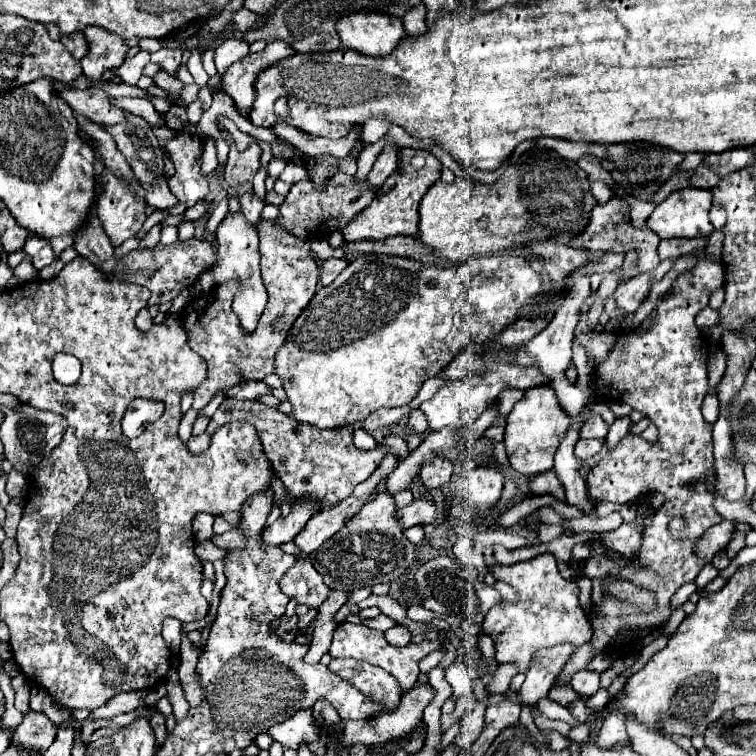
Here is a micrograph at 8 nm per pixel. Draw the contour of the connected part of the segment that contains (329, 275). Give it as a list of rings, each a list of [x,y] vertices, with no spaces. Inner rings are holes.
[[[335,257],[325,259],[323,265],[321,265],[321,283],[323,283],[323,287],[331,285],[333,279],[335,279],[347,265],[349,265],[347,259],[335,259]]]

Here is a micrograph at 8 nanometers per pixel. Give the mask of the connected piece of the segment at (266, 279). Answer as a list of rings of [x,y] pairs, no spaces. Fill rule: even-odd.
[[[261,221],[257,225],[259,235],[259,253],[261,253],[261,277],[269,295],[267,307],[255,333],[245,335],[239,329],[239,319],[231,309],[231,299],[235,295],[235,281],[227,285],[213,287],[209,293],[193,299],[183,311],[183,327],[189,335],[189,345],[201,359],[207,363],[207,379],[193,391],[193,409],[201,411],[217,389],[227,391],[229,387],[241,381],[261,381],[265,375],[273,373],[273,357],[275,351],[285,343],[285,337],[295,321],[295,317],[307,307],[311,297],[315,295],[317,285],[317,263],[309,259],[309,241],[299,241],[299,237],[291,237],[285,229],[275,225],[273,221]]]

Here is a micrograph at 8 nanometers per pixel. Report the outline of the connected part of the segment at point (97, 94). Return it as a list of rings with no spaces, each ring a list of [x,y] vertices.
[[[61,89],[59,97],[73,109],[73,113],[83,115],[93,123],[113,125],[115,121],[123,121],[125,117],[121,109],[115,109],[111,105],[109,95],[103,89]]]

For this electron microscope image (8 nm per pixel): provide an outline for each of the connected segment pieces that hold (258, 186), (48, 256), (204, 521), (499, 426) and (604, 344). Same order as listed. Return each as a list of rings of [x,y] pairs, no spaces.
[[[261,167],[261,171],[253,179],[253,195],[257,195],[265,203],[265,177],[267,177],[267,167]]]
[[[45,245],[35,257],[33,257],[33,267],[35,269],[43,269],[43,267],[47,267],[49,263],[53,263],[55,261],[55,253],[53,253],[53,249],[51,249],[51,245]]]
[[[199,513],[192,521],[194,537],[198,542],[211,540],[213,532],[214,516],[208,513]]]
[[[499,417],[499,423],[492,424],[484,433],[484,437],[491,441],[503,441],[506,427],[506,417]]]
[[[587,331],[587,333],[575,335],[575,343],[585,347],[587,361],[597,367],[611,353],[611,349],[615,345],[615,335],[607,333],[607,331]]]

